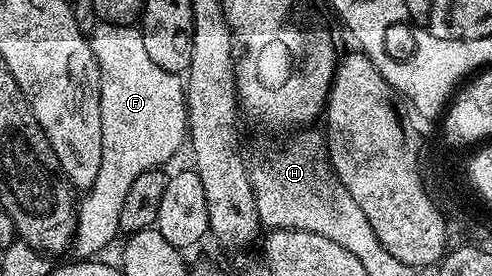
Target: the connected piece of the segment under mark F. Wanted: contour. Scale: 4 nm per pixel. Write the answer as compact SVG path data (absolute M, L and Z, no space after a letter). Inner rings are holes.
M97 22L95 29L90 34L92 43L92 54L98 63L98 71L100 72L100 106L102 107L102 167L98 167L98 176L95 177L94 183L83 194L84 198L79 198L78 208L76 211L76 235L74 238L75 256L80 259L92 259L100 253L115 237L120 233L120 216L122 215L122 203L126 199L126 194L130 192L130 186L134 184L134 179L138 179L138 175L142 175L142 171L150 171L151 169L159 169L167 166L167 161L175 155L180 149L180 144L185 144L186 134L188 132L188 110L186 108L186 85L177 74L170 71L162 71L162 67L158 67L158 63L154 63L154 59L150 59L149 53L146 51L146 45L142 41L139 28L135 26L117 27L104 22Z

